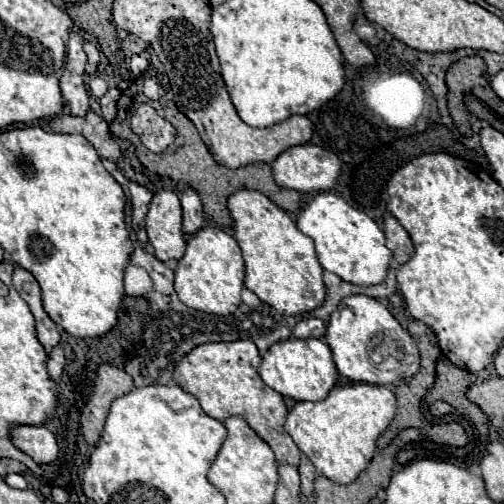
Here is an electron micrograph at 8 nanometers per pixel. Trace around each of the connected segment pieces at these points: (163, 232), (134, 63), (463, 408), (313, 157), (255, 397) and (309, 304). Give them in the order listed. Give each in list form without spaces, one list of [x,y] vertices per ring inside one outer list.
[[[173,191],[155,193],[147,213],[147,235],[159,261],[179,261],[187,239],[181,223],[181,203]]]
[[[144,54],[133,55],[131,57],[131,63],[129,63],[129,69],[131,69],[131,73],[135,75],[135,77],[139,77],[139,75],[143,75],[145,73],[145,69],[149,66],[149,61]]]
[[[441,355],[437,359],[437,381],[435,381],[433,389],[429,389],[429,393],[425,395],[425,403],[445,401],[445,403],[453,405],[455,409],[459,409],[459,413],[467,415],[477,427],[487,427],[489,425],[487,415],[465,397],[467,389],[473,383],[475,383],[473,373],[453,365],[445,355]]]
[[[311,143],[289,147],[273,163],[275,183],[279,183],[279,187],[295,189],[301,193],[321,193],[321,191],[333,189],[339,173],[341,173],[341,159],[333,151]]]
[[[251,340],[233,341],[233,343],[205,343],[203,347],[195,347],[191,355],[185,355],[175,367],[175,381],[195,395],[203,407],[203,411],[213,419],[241,417],[249,423],[249,427],[271,445],[277,463],[287,463],[297,467],[301,459],[299,447],[293,443],[291,435],[283,429],[287,417],[287,405],[283,395],[267,387],[259,377],[261,357]]]
[[[241,189],[229,197],[227,207],[235,219],[235,239],[247,267],[245,287],[281,315],[301,315],[321,307],[327,289],[313,239],[301,233],[295,221],[259,191]]]

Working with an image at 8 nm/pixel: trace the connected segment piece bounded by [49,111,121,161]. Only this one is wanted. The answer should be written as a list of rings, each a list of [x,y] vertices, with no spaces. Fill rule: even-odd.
[[[89,111],[85,117],[73,117],[73,115],[59,115],[55,119],[51,119],[51,129],[55,133],[79,133],[83,135],[103,159],[109,161],[117,161],[121,157],[121,149],[115,143],[115,139],[109,133],[109,125],[107,121]]]

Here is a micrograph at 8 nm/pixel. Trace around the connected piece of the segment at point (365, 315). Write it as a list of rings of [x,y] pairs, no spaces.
[[[367,295],[345,297],[327,327],[327,345],[333,351],[337,371],[351,381],[375,383],[375,385],[397,385],[411,379],[419,369],[419,349],[389,309]]]

